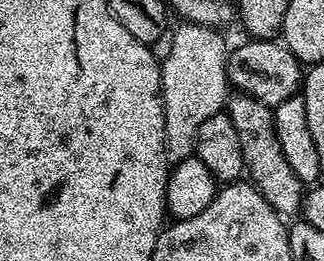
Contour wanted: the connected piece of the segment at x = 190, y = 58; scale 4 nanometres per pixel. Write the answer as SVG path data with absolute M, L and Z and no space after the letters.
M185 21L179 22L177 24L179 27L175 29L174 36L173 31L169 36L170 39L170 48L166 51L166 59L161 60L162 64L162 104L164 105L164 129L166 130L166 158L170 161L177 161L180 159L188 159L191 158L195 154L194 149L194 138L196 137L196 133L200 129L200 125L204 125L204 121L208 121L208 117L212 117L213 115L219 114L227 106L228 103L228 94L226 95L226 91L228 92L228 80L226 77L226 60L228 58L227 51L228 46L226 47L226 43L221 39L219 32L210 27L201 27L200 25L196 25L195 23L188 23Z

